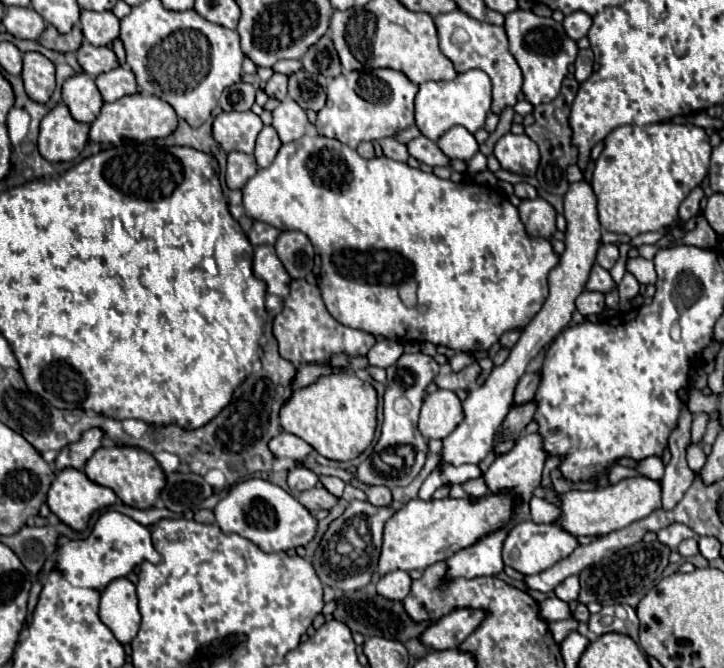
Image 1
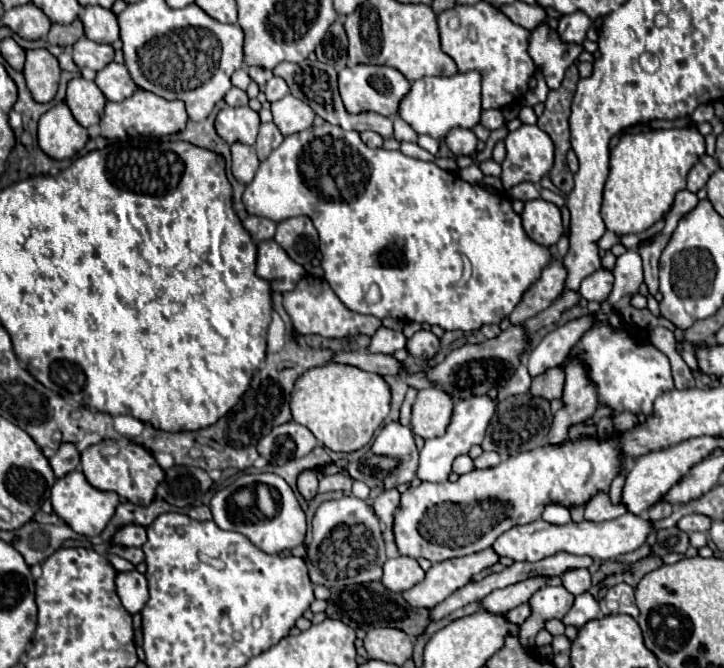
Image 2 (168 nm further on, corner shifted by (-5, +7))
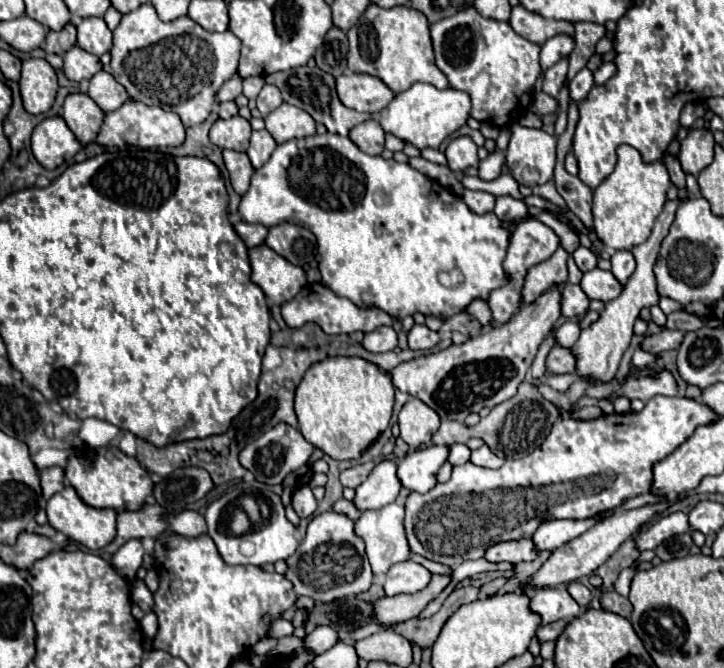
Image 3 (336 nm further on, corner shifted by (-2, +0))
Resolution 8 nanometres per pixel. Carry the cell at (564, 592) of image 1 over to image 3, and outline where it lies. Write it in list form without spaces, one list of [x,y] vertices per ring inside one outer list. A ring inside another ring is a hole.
[[[571,582],[571,584],[567,586],[567,592],[571,594],[571,598],[573,598],[581,608],[585,608],[585,606],[591,602],[591,590],[589,590],[587,586],[579,584],[579,582]]]

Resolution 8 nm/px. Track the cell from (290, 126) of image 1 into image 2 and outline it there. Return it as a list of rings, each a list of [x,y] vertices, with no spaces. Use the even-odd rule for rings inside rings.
[[[286,95],[284,99],[272,103],[272,115],[276,127],[284,137],[310,129],[314,121],[314,111],[304,101],[298,101],[292,95]]]

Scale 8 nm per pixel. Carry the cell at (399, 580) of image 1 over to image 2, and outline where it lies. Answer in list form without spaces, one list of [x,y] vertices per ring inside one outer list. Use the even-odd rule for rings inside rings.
[[[396,557],[396,559],[388,559],[384,563],[384,577],[382,583],[396,593],[402,593],[410,587],[414,587],[416,583],[420,583],[426,577],[424,569],[418,565],[418,561],[414,557]]]

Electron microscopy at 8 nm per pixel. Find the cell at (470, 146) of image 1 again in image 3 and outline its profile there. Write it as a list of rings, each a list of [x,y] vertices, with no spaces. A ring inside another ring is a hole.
[[[469,136],[451,140],[451,144],[445,150],[445,156],[453,172],[463,172],[469,166],[477,166],[477,146]]]

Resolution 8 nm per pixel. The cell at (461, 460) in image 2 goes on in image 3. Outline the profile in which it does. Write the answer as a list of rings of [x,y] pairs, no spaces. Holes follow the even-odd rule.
[[[451,444],[451,448],[449,448],[449,462],[453,466],[465,464],[465,462],[469,462],[469,454],[471,454],[471,450],[465,444]]]

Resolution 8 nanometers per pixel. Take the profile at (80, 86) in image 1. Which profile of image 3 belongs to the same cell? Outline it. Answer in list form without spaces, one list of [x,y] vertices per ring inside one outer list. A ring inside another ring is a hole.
[[[73,92],[65,98],[63,120],[81,144],[89,144],[95,140],[103,116],[103,110],[91,100],[89,94]]]

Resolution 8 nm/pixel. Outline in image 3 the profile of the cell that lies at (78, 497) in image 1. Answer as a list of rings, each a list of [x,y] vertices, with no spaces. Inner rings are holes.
[[[65,486],[63,492],[57,492],[55,496],[51,496],[47,500],[47,518],[49,524],[63,532],[67,538],[81,542],[83,546],[91,548],[91,550],[99,550],[103,546],[107,546],[113,538],[115,538],[115,516],[117,512],[111,508],[93,508],[89,504],[85,504],[73,486]]]

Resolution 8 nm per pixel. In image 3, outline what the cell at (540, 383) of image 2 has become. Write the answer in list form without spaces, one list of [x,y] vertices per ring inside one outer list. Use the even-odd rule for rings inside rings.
[[[551,348],[549,356],[547,356],[547,374],[551,376],[559,376],[559,374],[567,374],[575,370],[575,358],[571,356],[571,352],[563,352],[563,348]]]

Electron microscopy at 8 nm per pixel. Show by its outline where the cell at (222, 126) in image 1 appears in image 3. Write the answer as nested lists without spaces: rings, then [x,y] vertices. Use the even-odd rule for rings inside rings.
[[[233,116],[229,120],[217,120],[211,126],[209,138],[221,150],[231,148],[231,150],[237,150],[237,152],[245,152],[249,148],[251,124],[241,116]]]

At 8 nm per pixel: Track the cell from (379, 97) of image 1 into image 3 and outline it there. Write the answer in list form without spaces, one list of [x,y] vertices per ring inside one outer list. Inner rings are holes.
[[[343,74],[337,78],[339,100],[357,112],[379,114],[395,96],[395,92],[377,76]]]

